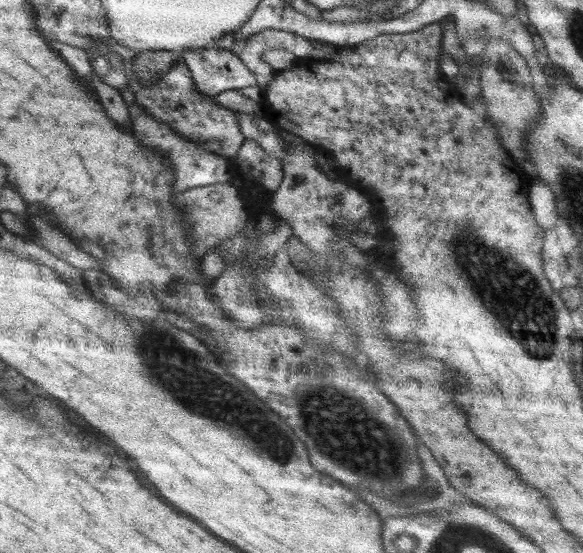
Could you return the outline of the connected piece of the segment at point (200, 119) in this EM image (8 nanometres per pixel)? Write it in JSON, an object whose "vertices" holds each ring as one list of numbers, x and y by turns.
{"vertices":[[182,56,154,87,136,89,136,103,148,115,166,123,172,131,180,133,183,139,196,141,204,149,220,155,227,161,237,156,240,146,244,143,245,137,240,131,236,111,220,107,214,96,200,95,200,91,196,91,192,83,190,69]]}

